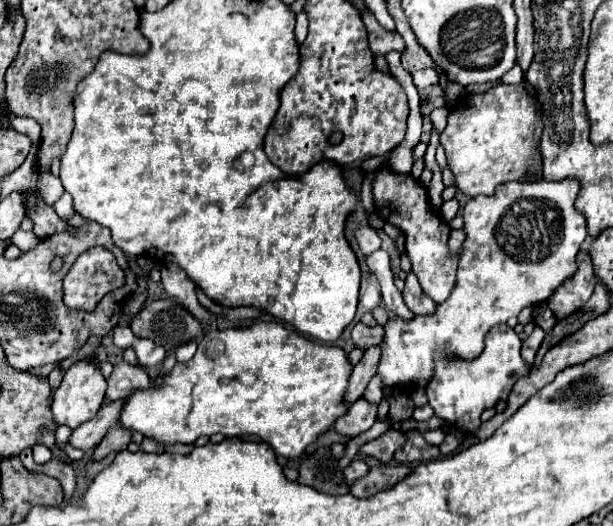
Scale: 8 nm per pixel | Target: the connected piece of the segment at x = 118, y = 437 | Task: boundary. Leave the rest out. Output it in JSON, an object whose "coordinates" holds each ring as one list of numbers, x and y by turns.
{"coordinates":[[109,430,105,434,105,438,101,440,101,444,95,448,91,460,103,460,111,452,127,450,129,442,131,442,131,432,127,432,127,430]]}

